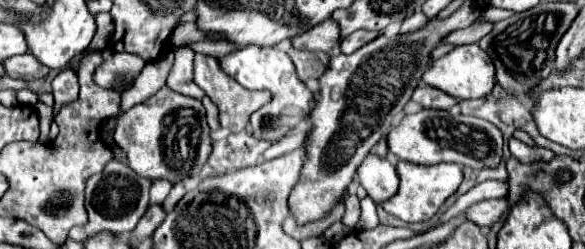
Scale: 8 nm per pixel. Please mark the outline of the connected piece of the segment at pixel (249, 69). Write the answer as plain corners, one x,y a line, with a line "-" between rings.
277,46
241,48
241,50
235,50
235,52
219,58
219,64
221,64
223,72
235,78
247,90
263,90
265,88
273,94
273,100
269,104
265,104
255,114
255,118
251,118
253,136
277,142
283,138
283,134
289,128
299,124
299,120
311,112
313,92
297,78
297,72
295,72
291,58
285,52
281,52

